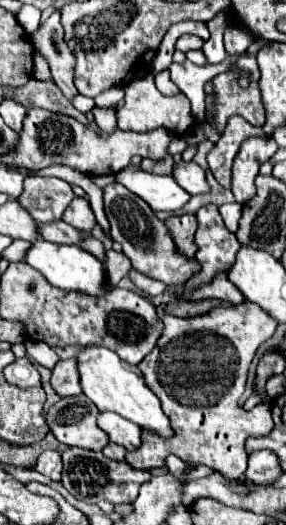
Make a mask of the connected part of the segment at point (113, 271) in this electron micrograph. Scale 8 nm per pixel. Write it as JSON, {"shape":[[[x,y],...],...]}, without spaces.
{"shape":[[[109,250],[107,252],[107,260],[105,260],[105,268],[107,268],[109,284],[115,286],[123,276],[127,276],[127,272],[131,270],[131,262],[129,262],[129,258],[123,252]]]}

